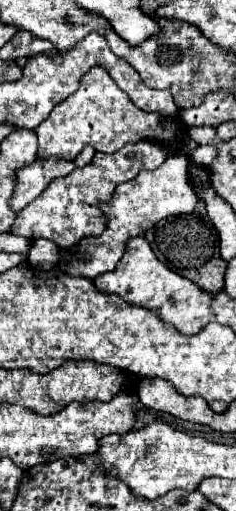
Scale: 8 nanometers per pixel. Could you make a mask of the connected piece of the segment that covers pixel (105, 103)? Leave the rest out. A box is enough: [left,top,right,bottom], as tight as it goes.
[35,67,179,161]

